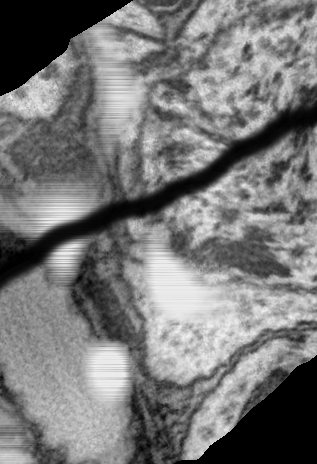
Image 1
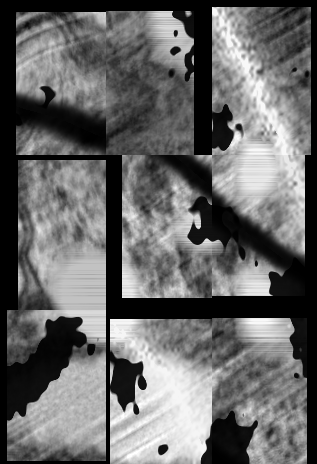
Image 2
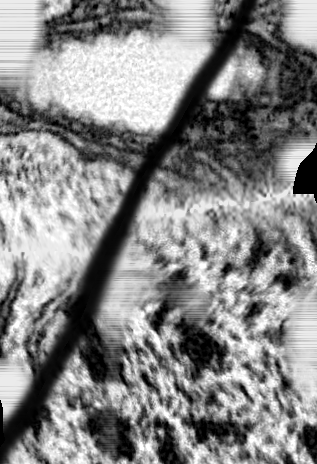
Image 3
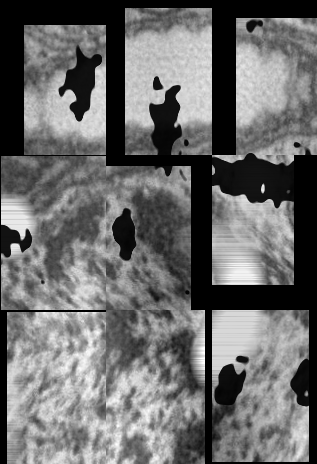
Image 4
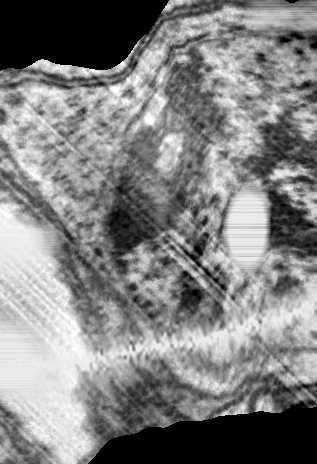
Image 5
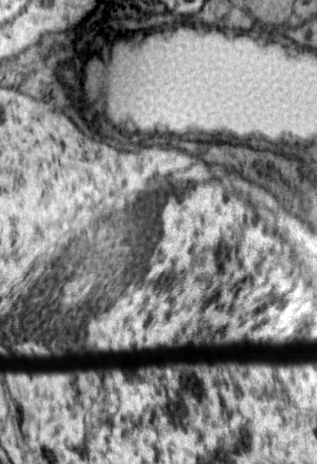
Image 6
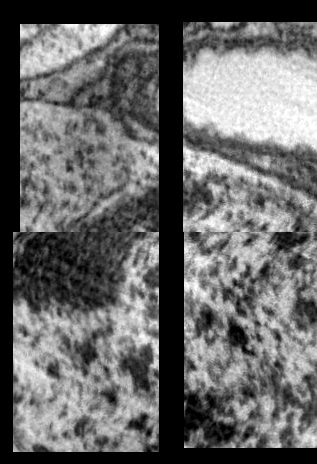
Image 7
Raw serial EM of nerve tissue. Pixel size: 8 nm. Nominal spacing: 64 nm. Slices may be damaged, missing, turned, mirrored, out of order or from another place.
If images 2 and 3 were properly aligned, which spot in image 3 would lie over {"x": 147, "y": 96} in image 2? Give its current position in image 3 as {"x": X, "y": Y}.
{"x": 259, "y": 71}

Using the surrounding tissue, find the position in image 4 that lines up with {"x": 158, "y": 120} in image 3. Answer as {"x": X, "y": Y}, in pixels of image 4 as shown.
{"x": 187, "y": 114}

